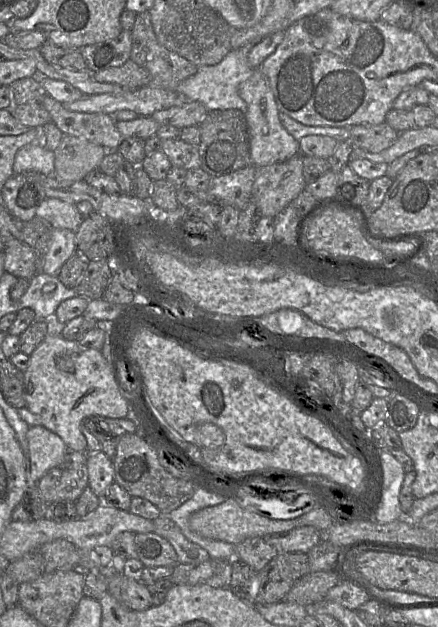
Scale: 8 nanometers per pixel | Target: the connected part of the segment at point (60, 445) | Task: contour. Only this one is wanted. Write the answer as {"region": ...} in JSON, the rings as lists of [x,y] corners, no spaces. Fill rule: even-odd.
{"region":[[[32,426],[27,432],[29,475],[38,482],[49,470],[60,465],[70,451],[64,441],[44,426]]]}

